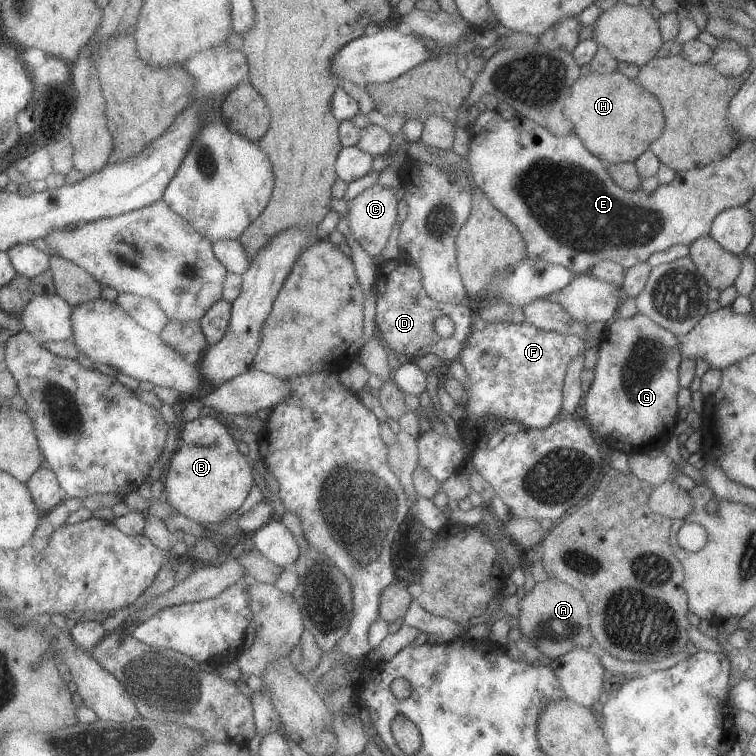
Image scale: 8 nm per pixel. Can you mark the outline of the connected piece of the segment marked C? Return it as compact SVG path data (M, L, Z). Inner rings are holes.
M373 185L351 200L348 219L350 232L363 248L375 256L381 254L395 230L399 200L394 190Z

